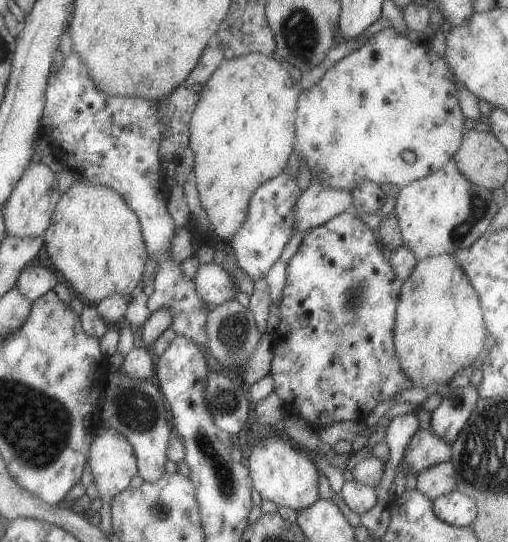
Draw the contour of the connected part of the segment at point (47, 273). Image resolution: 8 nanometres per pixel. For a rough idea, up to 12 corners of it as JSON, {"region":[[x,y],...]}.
{"region":[[33,263],[16,287],[31,303],[58,284],[55,272]]}

